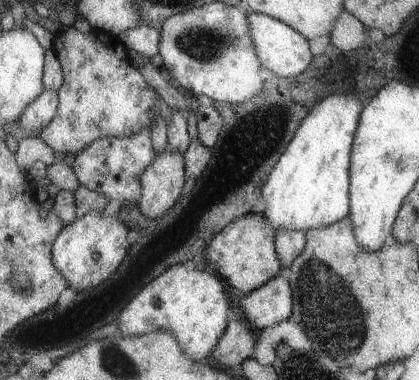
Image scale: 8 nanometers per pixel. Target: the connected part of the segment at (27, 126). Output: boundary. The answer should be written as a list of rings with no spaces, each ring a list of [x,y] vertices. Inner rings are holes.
[[[45,89],[28,103],[26,110],[19,116],[18,127],[26,130],[33,137],[38,137],[41,130],[55,118],[59,106],[58,92]]]

